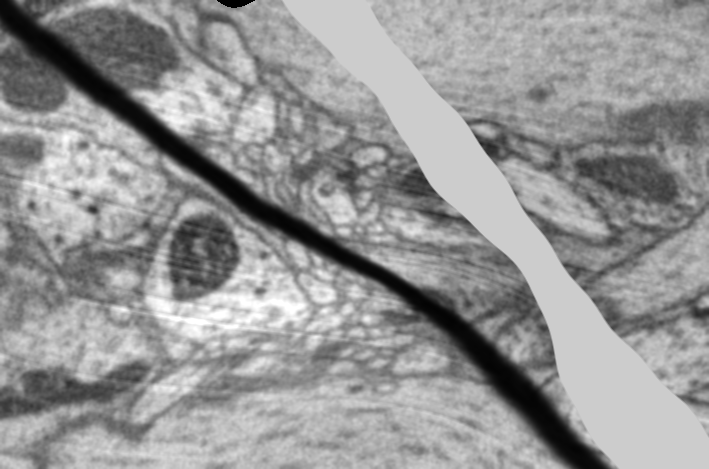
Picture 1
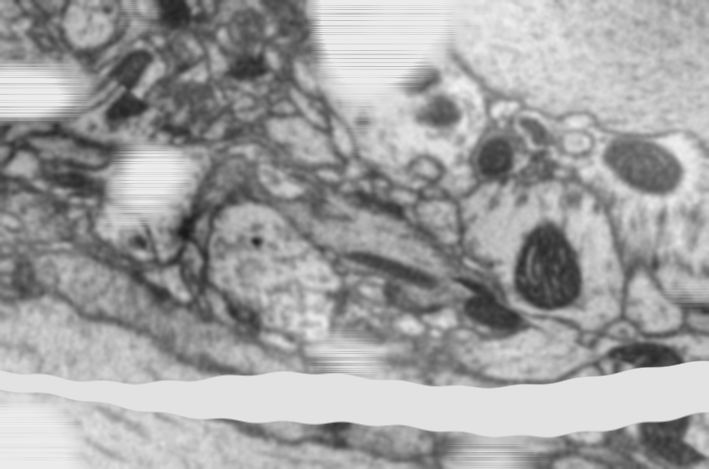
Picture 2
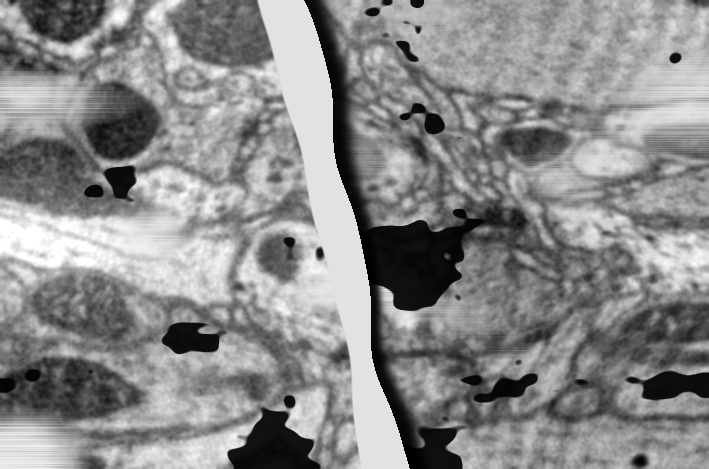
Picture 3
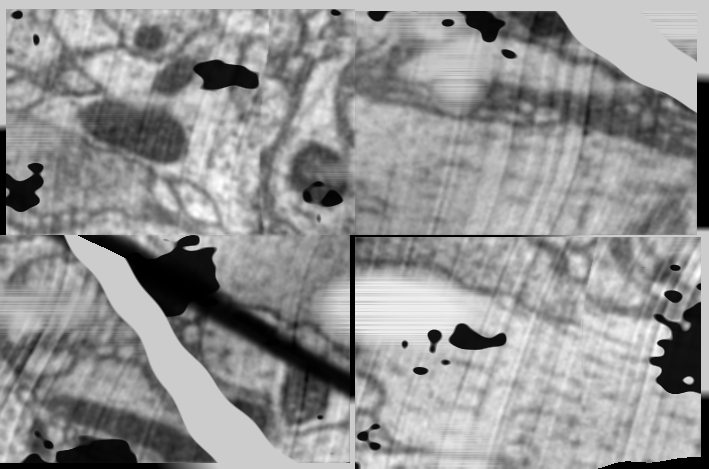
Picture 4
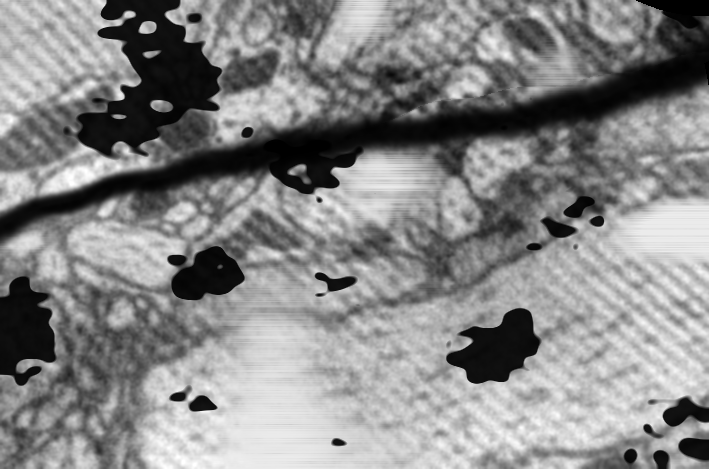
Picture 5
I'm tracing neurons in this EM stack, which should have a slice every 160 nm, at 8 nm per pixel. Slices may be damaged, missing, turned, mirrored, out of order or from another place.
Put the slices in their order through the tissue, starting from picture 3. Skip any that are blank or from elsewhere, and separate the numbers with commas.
3, 1, 4, 2, 5

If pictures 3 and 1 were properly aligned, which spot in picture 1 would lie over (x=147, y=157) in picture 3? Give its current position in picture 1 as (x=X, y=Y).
(x=59, y=130)

